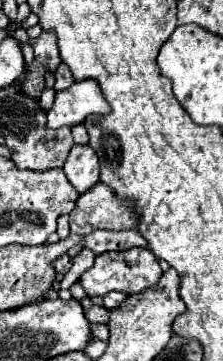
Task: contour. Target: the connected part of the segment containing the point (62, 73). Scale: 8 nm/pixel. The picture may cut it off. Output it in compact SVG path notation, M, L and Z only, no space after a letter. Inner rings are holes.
M64 63L58 65L54 77L56 77L56 91L64 91L64 89L68 89L74 83L74 77L72 77L70 69Z

